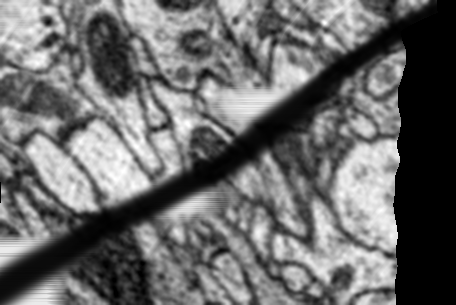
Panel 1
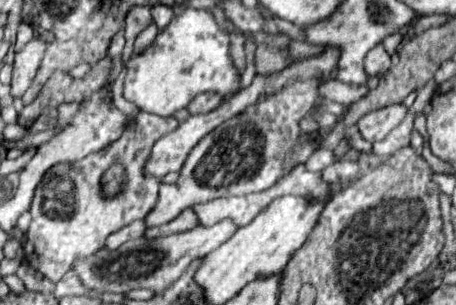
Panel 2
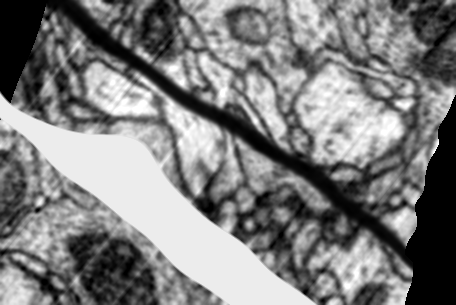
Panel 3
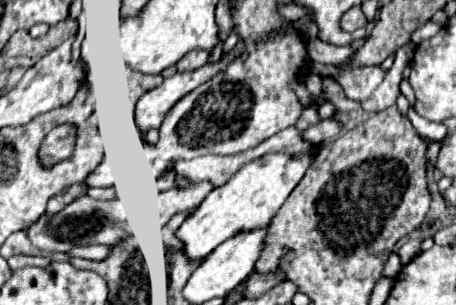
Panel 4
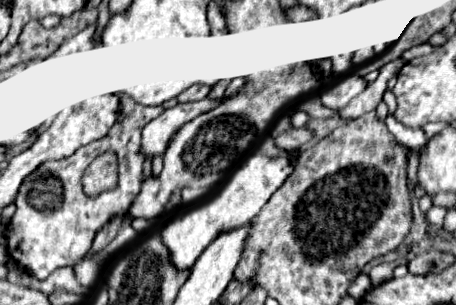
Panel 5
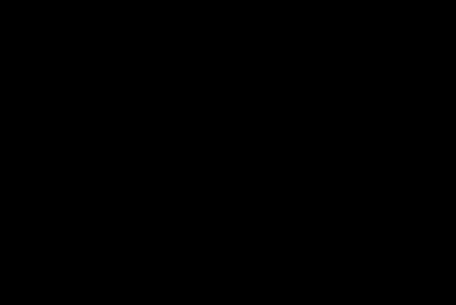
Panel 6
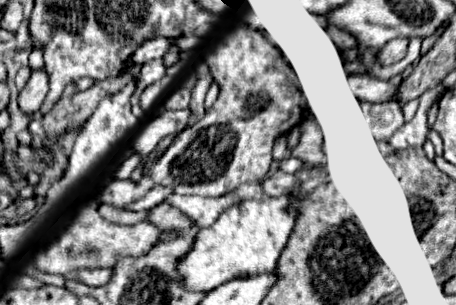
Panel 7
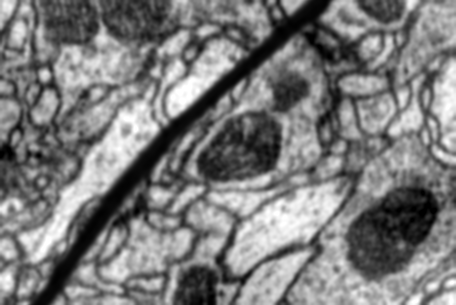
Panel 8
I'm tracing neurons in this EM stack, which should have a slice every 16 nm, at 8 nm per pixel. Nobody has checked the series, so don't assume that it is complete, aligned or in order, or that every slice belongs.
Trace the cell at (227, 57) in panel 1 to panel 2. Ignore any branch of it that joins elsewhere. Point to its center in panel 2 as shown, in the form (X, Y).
(70, 218)

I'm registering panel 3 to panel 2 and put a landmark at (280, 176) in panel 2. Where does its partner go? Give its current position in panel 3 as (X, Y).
(241, 156)

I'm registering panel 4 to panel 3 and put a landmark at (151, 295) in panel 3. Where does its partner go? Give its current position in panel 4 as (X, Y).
(358, 166)

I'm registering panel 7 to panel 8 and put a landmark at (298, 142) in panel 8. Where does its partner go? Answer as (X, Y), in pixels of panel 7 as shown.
(250, 154)

